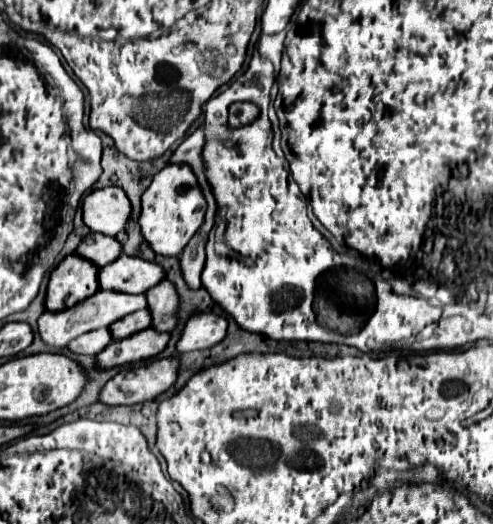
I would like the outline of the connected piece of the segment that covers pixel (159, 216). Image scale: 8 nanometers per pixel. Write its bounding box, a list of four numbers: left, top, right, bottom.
[140,163,206,255]

